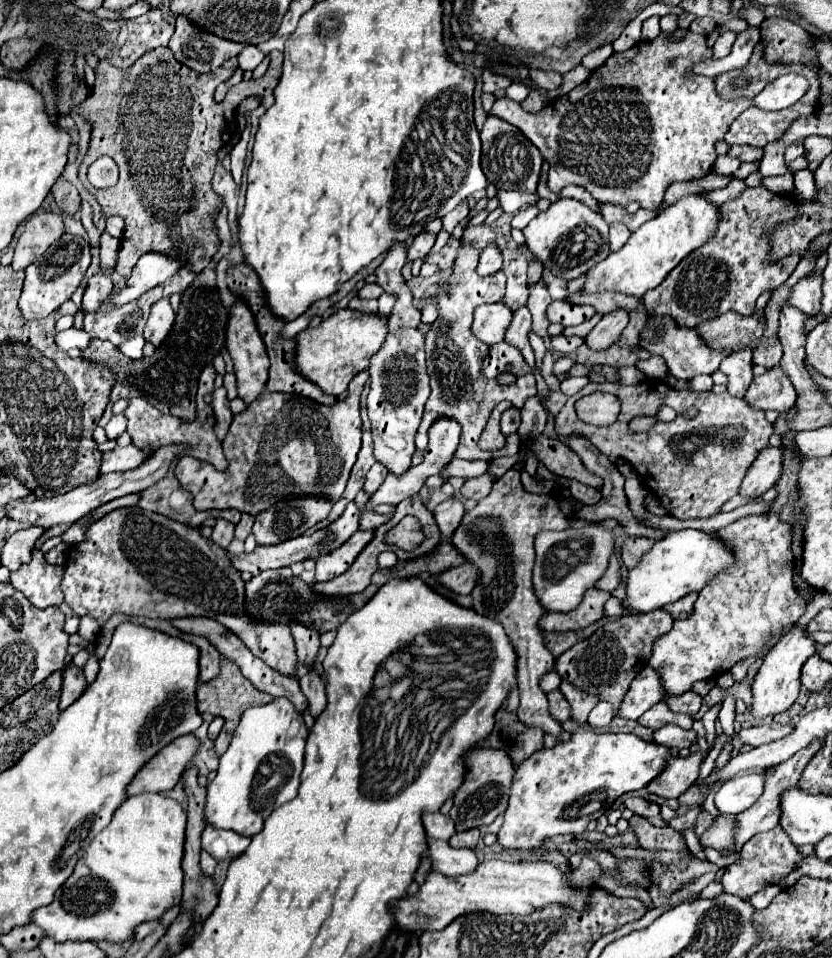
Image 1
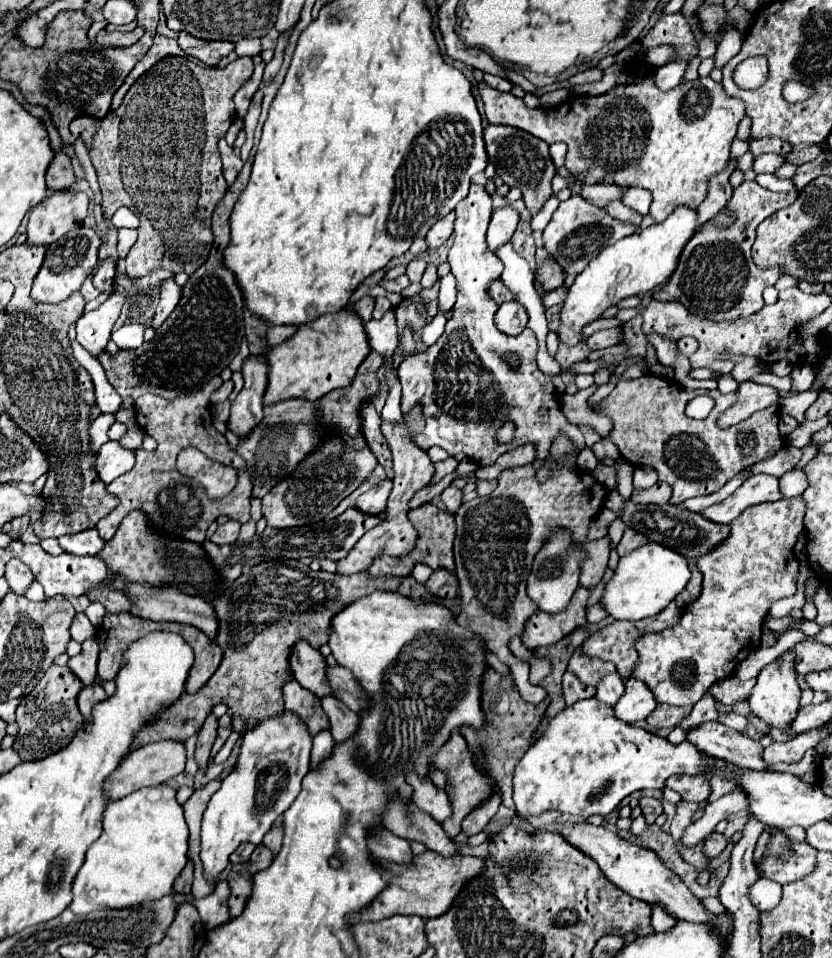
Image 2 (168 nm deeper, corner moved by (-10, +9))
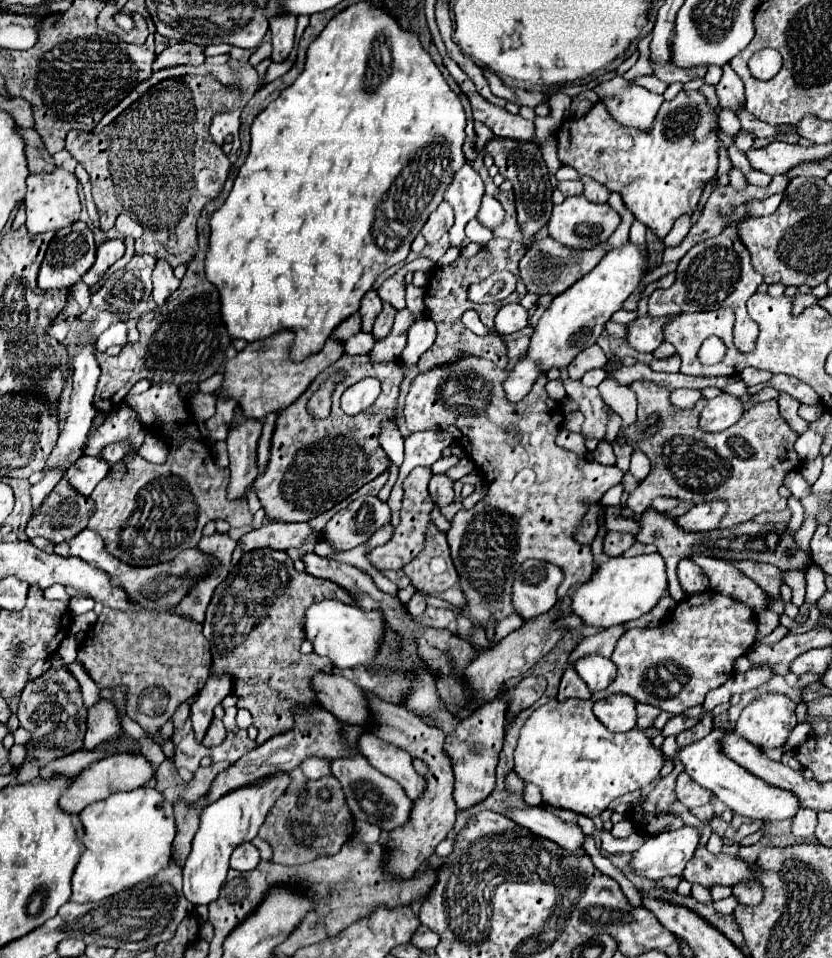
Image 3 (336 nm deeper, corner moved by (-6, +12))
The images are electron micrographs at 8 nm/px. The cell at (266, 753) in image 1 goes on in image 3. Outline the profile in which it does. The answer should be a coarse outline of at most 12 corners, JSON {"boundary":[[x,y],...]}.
{"boundary":[[289,772],[241,786],[201,814],[183,868],[195,906],[219,896],[231,852],[257,836]]}

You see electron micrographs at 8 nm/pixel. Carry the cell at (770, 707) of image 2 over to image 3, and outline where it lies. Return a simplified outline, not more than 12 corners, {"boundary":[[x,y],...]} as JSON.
{"boundary":[[765,692],[743,708],[735,732],[777,748],[795,724],[795,702]]}

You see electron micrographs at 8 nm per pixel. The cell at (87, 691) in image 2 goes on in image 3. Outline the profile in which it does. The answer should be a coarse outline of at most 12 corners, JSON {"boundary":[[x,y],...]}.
{"boundary":[[101,698],[89,708],[85,748],[121,736],[117,710]]}

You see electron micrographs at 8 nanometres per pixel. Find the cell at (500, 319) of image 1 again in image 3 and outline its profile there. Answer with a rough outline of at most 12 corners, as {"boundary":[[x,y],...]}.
{"boundary":[[507,304],[495,316],[495,330],[511,334],[527,326],[527,310]]}

